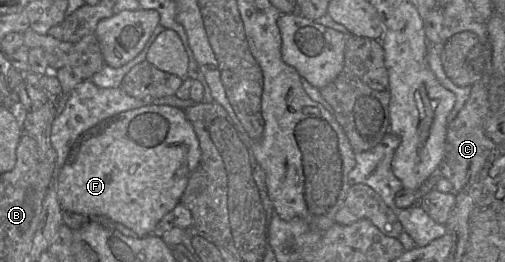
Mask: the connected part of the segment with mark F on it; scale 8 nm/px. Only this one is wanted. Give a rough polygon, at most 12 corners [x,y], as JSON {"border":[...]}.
{"border":[[147,105],[78,136],[53,181],[63,212],[138,237],[201,157],[183,109]]}

